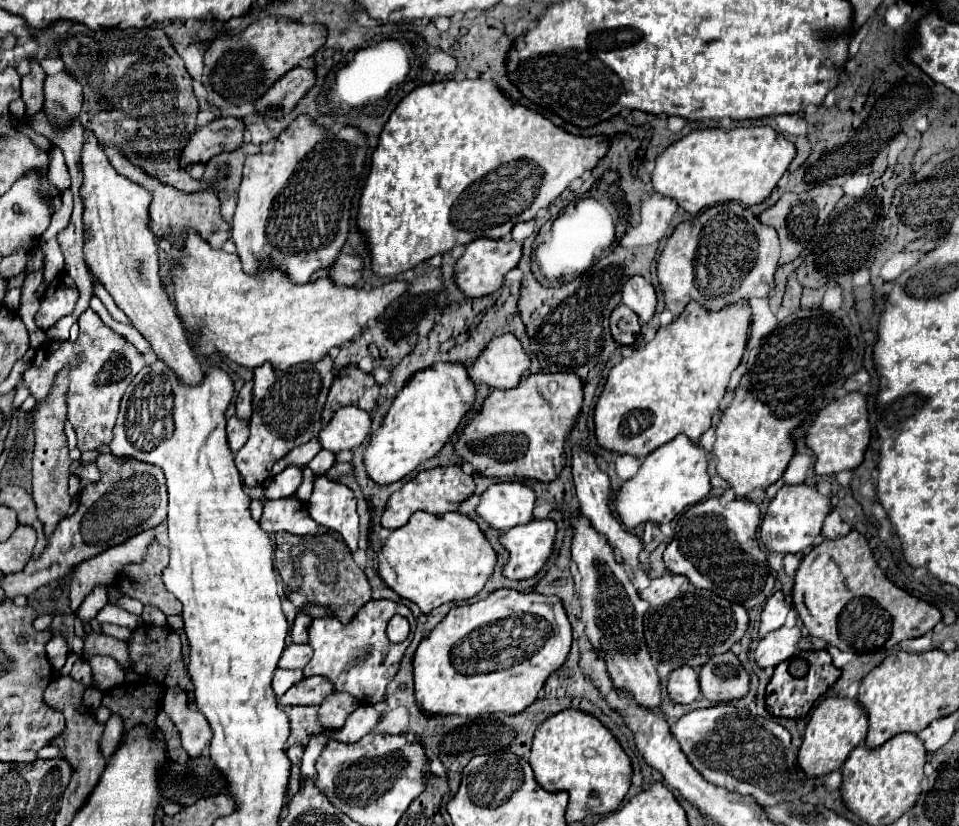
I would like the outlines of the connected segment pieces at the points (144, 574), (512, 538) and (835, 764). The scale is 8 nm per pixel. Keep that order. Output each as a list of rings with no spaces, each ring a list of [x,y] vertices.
[[[152,543],[144,561],[136,565],[126,565],[118,575],[118,585],[110,587],[110,605],[116,605],[116,593],[140,599],[144,605],[156,605],[164,615],[180,615],[182,607],[176,605],[176,597],[166,591],[162,583],[162,571],[168,565],[168,547]]]
[[[550,519],[516,525],[502,533],[500,543],[510,555],[502,567],[502,575],[516,581],[534,577],[552,553],[554,535],[556,523]]]
[[[822,699],[806,725],[806,733],[802,737],[802,745],[798,751],[798,765],[806,773],[806,777],[824,777],[842,767],[848,753],[862,743],[868,731],[868,717],[856,699]]]

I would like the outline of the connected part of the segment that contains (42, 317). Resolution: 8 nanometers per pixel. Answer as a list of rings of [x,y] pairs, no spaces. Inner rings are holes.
[[[62,271],[40,297],[40,309],[34,317],[36,327],[42,331],[52,329],[58,319],[72,313],[76,301],[78,289],[74,289],[74,281],[70,281],[70,275]]]

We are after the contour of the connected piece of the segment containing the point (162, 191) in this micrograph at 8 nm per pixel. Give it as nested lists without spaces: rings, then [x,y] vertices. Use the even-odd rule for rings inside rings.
[[[100,145],[102,149],[104,149],[104,153],[108,155],[108,159],[110,159],[110,163],[114,165],[114,169],[120,173],[120,175],[124,175],[124,177],[128,177],[130,181],[134,181],[134,183],[138,183],[138,185],[142,185],[142,187],[146,187],[146,189],[150,189],[152,193],[154,193],[154,201],[150,203],[150,209],[148,209],[148,215],[150,215],[150,229],[156,233],[156,235],[172,235],[172,239],[174,239],[174,243],[176,243],[176,247],[182,247],[182,241],[184,241],[184,235],[186,235],[186,229],[196,229],[214,249],[220,249],[222,247],[222,243],[228,239],[228,231],[230,231],[230,227],[226,225],[226,221],[222,219],[222,213],[220,213],[220,201],[214,197],[214,193],[210,193],[210,191],[196,191],[196,193],[182,193],[182,191],[178,191],[178,189],[174,189],[174,187],[168,187],[168,185],[162,185],[158,179],[154,179],[154,177],[150,177],[150,175],[146,175],[140,167],[136,167],[136,165],[132,165],[128,159],[126,159],[126,155],[120,151],[120,149],[112,149],[112,147],[104,147],[104,145]]]

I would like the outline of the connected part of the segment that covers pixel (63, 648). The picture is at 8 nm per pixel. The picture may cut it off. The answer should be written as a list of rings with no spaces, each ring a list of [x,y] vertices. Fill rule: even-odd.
[[[54,635],[46,643],[46,651],[48,651],[48,659],[50,659],[50,665],[52,665],[54,673],[60,675],[60,669],[64,667],[66,657],[68,657],[68,643],[66,643],[66,639],[62,635]]]

